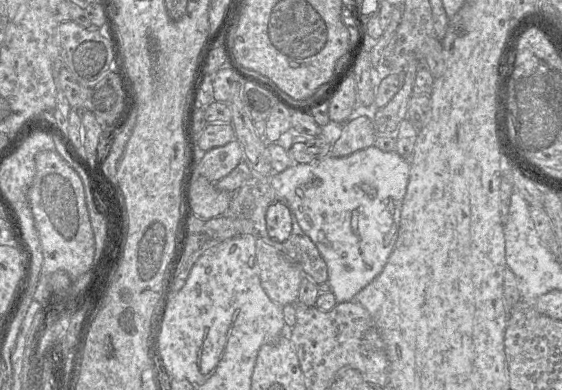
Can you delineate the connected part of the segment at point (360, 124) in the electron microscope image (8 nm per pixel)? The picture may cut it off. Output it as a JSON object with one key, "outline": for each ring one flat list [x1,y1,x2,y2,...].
{"outline":[[355,113,341,125,341,134,333,143,330,155,347,156,374,144,377,134,366,113]]}

